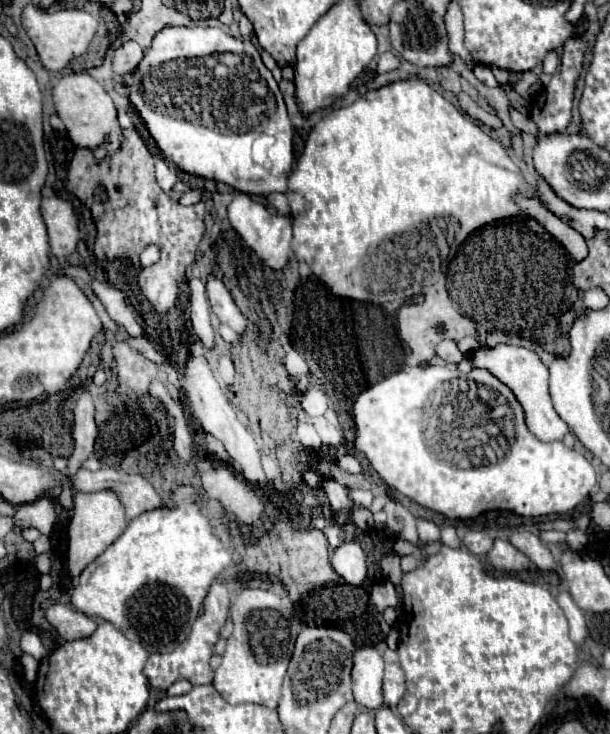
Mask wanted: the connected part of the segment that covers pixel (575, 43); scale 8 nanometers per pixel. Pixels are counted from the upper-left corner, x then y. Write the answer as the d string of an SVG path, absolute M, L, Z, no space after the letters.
M570 37L564 43L564 51L562 51L564 63L560 65L560 75L552 75L552 81L544 88L544 92L537 96L536 102L530 109L530 117L534 119L534 123L542 133L560 133L572 123L572 99L576 91L576 81L582 71L586 49L588 49L588 43L582 37Z

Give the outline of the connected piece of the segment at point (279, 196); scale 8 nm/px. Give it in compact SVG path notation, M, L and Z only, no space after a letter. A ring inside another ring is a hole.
M271 193L267 197L269 203L282 215L289 215L290 207L287 197L283 193Z

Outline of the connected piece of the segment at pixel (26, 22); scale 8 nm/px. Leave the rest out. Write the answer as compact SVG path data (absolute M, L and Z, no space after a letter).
M26 5L22 11L22 27L32 39L42 65L48 71L62 71L72 57L80 55L80 51L86 51L90 37L96 33L98 21L90 13L78 9L61 8L48 12L36 5Z

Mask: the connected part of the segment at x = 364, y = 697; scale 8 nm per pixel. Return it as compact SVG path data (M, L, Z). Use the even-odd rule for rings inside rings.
M360 647L354 651L352 691L354 701L366 709L378 709L382 701L382 675L384 661L374 647Z

